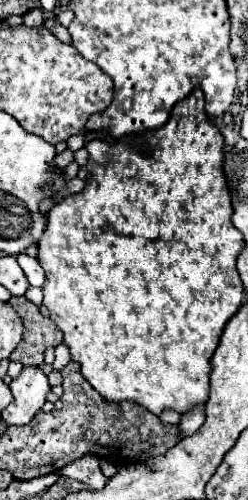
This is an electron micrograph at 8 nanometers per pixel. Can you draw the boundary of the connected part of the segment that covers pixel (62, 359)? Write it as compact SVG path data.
M58 345L58 347L56 347L56 361L54 361L52 367L54 367L56 371L62 371L68 363L70 363L70 353L68 353L66 345Z

